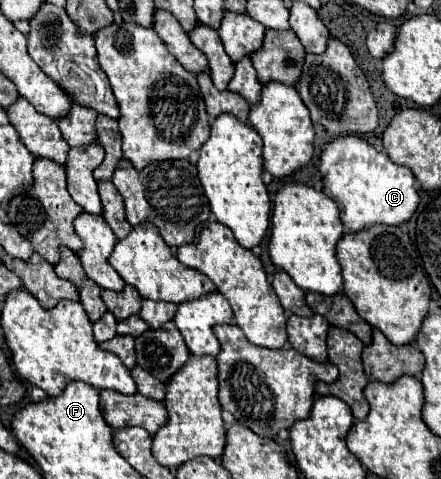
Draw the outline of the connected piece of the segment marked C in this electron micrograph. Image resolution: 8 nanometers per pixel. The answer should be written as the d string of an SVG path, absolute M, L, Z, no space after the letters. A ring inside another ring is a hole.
M345 136L325 144L319 172L325 194L337 202L341 210L341 222L349 232L361 232L375 224L401 226L415 214L419 206L413 172L407 166L393 164L363 138Z

